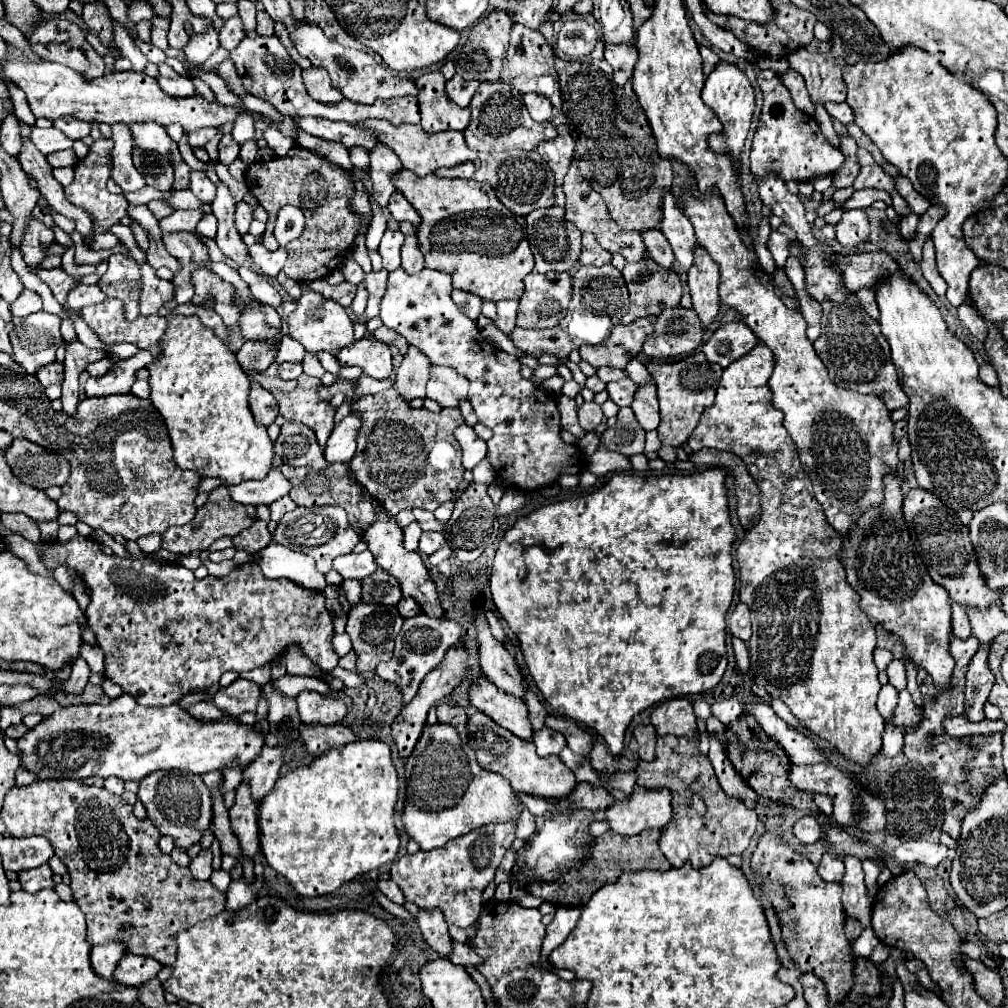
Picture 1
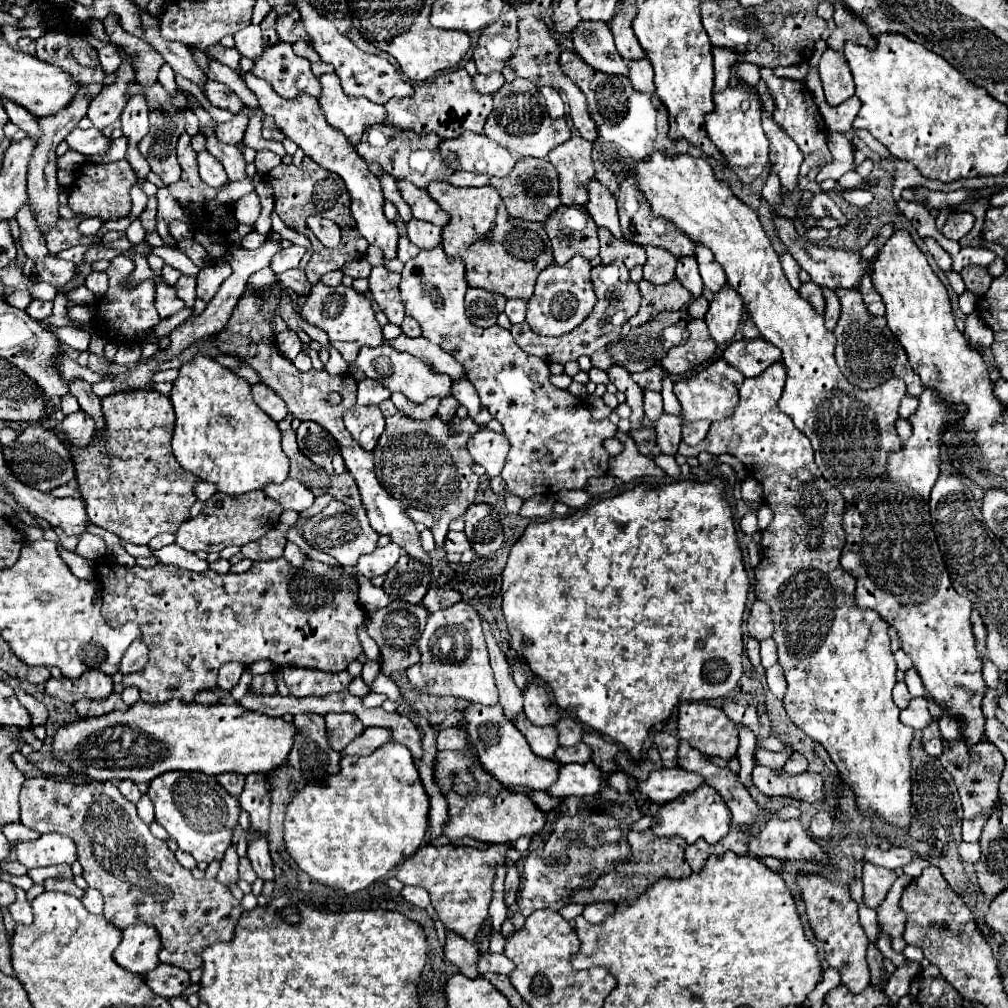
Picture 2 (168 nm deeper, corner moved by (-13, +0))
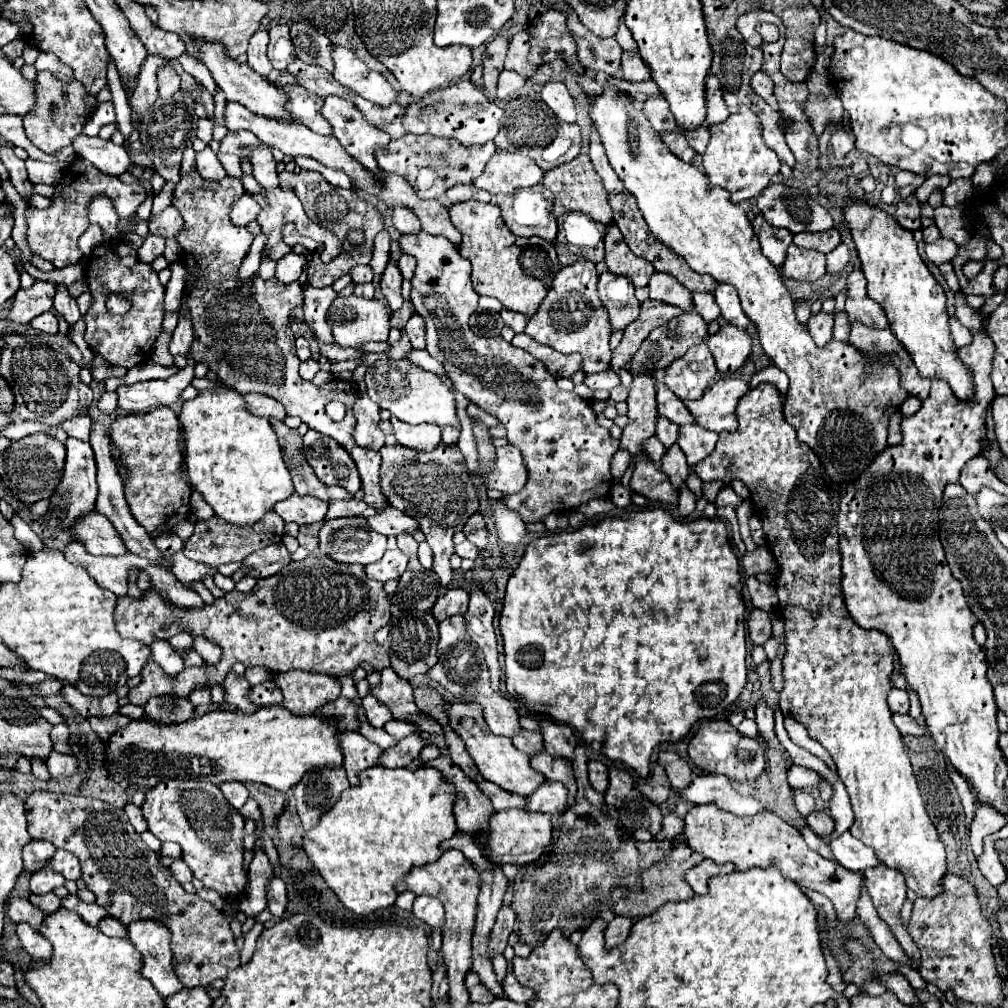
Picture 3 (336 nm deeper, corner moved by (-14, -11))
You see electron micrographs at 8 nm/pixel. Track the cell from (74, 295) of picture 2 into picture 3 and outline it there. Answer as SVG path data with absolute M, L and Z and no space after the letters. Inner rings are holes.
M81 318L78 323L72 326L71 332L72 337L71 340L77 345L77 347L80 349L83 358L85 362L87 363L86 367L89 369L89 371L92 373L92 366L91 366L91 360L93 357L93 351L89 349L89 346L84 340L84 331L85 331L85 322L83 318Z

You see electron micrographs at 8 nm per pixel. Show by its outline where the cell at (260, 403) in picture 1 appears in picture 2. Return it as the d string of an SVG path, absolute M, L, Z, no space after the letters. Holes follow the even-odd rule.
M262 383L252 385L252 397L258 403L258 407L264 413L268 413L274 421L282 421L288 415L284 401L270 387L266 387L266 385L262 385Z

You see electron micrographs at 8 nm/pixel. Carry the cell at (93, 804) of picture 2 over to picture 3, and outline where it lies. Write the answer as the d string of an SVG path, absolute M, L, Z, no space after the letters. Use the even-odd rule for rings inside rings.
M37 790L25 802L25 816L29 822L31 838L47 840L55 844L57 848L73 852L79 858L87 888L97 896L97 904L105 908L111 918L119 920L125 928L135 920L157 920L157 922L163 922L171 930L173 968L179 980L187 988L207 986L215 978L225 978L229 970L241 964L239 950L235 946L235 934L231 932L225 914L217 910L211 902L205 902L197 894L187 894L183 890L183 886L175 880L171 870L161 864L161 854L147 848L147 844L135 832L125 810L111 808L111 804L101 804L101 800L95 800L95 798Z

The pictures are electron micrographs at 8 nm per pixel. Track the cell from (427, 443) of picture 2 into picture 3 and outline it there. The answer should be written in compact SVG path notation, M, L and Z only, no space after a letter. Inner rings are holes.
M381 420L381 430L385 432L385 446L379 450L383 464L381 464L381 490L385 494L385 498L389 500L389 504L401 512L407 512L409 516L415 516L415 520L419 520L419 524L423 526L423 534L427 544L433 550L433 572L439 576L441 584L447 586L451 582L451 566L449 566L449 558L453 554L453 534L463 530L463 524L469 520L469 516L473 516L479 510L479 498L477 498L477 490L473 486L473 480L467 472L465 466L465 458L461 454L461 450L457 448L457 444L453 446L445 446L439 444L439 448L435 448L435 452L411 452L409 448L403 448L393 434L391 422L389 420Z

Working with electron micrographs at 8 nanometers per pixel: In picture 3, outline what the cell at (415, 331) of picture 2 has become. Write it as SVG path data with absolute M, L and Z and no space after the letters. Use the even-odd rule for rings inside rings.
M413 314L409 318L409 322L405 324L405 330L407 330L407 336L411 340L411 346L417 348L417 350L423 350L425 348L425 324L423 324L423 318Z

